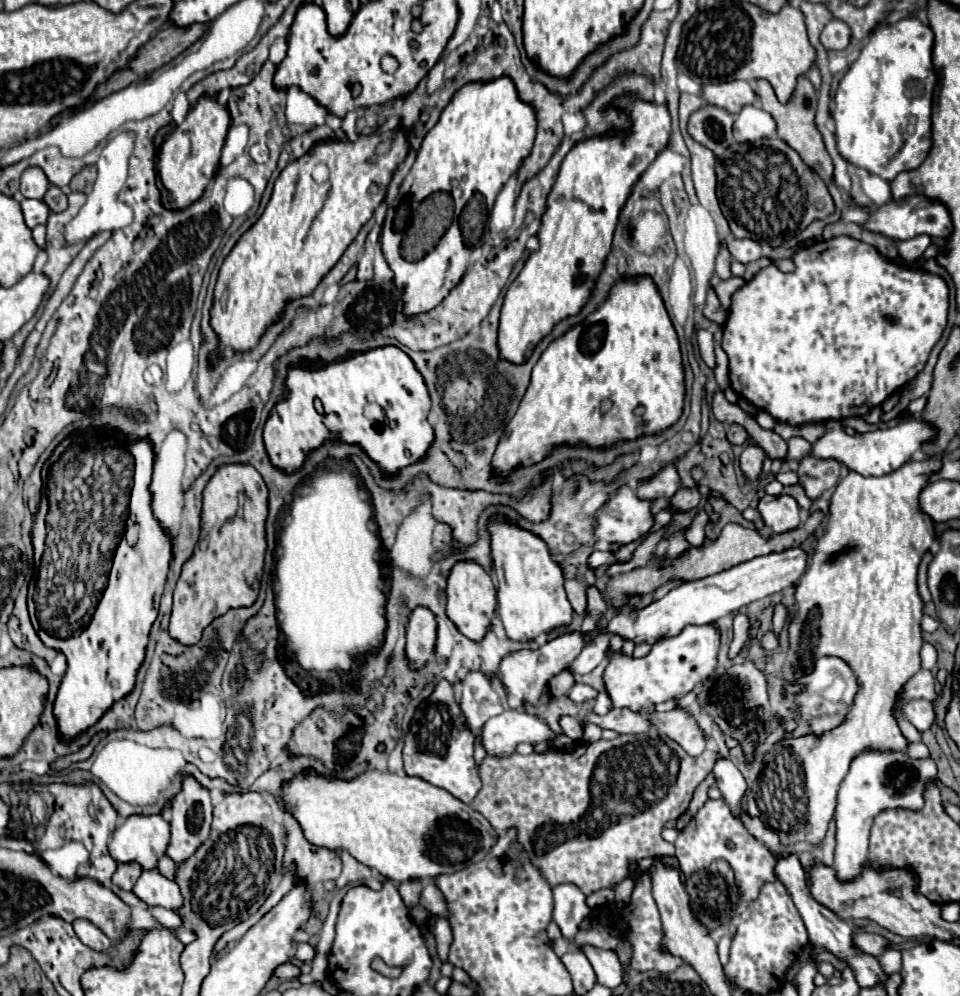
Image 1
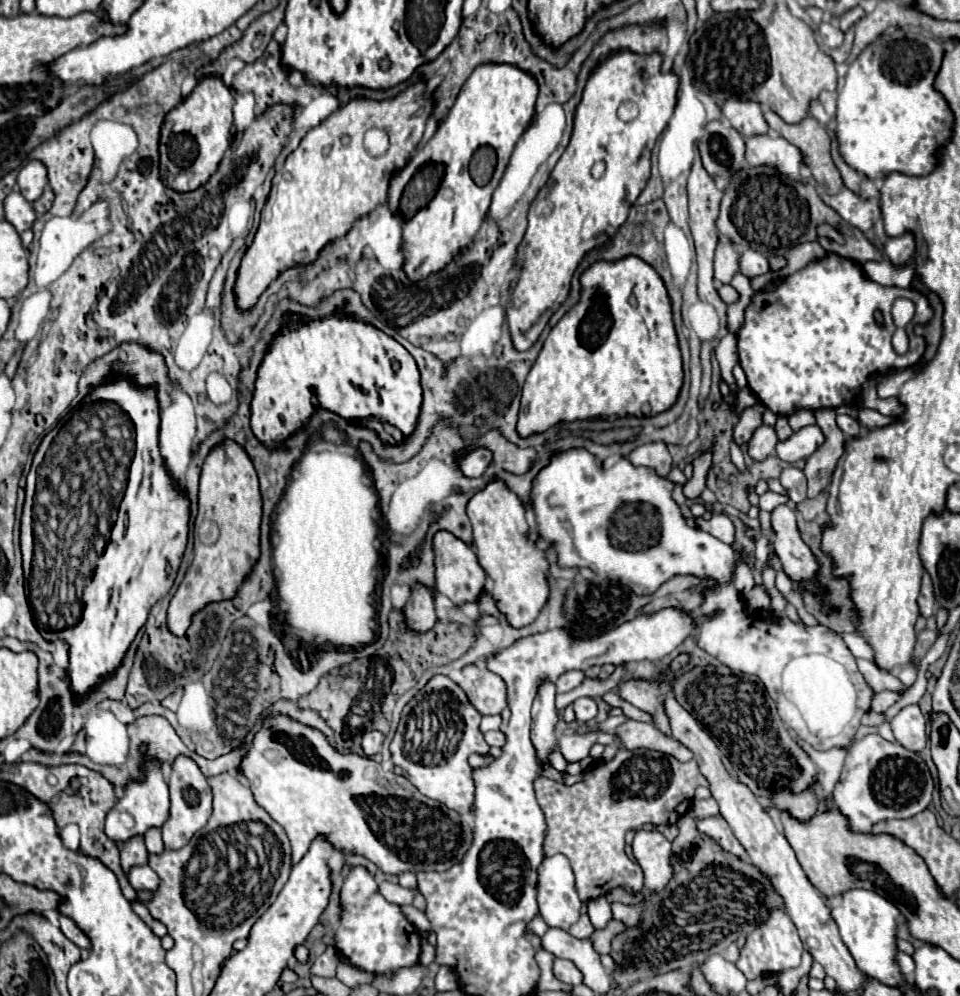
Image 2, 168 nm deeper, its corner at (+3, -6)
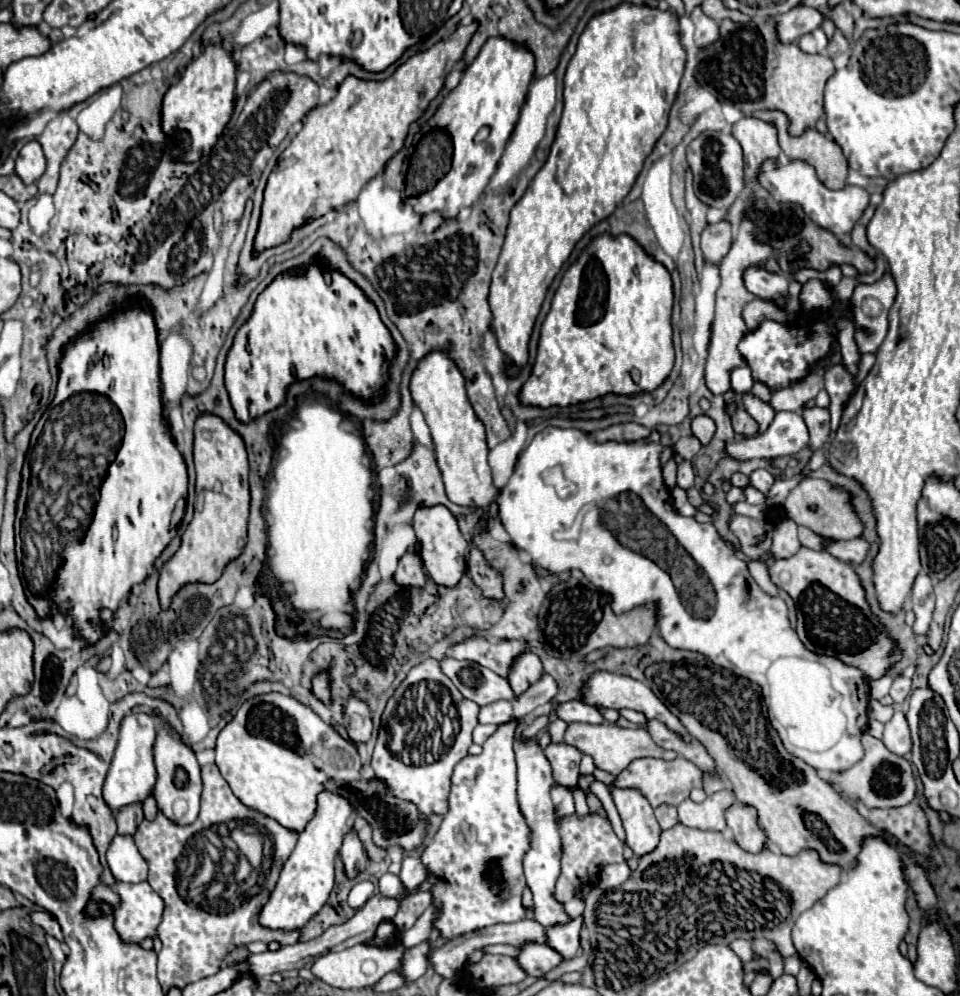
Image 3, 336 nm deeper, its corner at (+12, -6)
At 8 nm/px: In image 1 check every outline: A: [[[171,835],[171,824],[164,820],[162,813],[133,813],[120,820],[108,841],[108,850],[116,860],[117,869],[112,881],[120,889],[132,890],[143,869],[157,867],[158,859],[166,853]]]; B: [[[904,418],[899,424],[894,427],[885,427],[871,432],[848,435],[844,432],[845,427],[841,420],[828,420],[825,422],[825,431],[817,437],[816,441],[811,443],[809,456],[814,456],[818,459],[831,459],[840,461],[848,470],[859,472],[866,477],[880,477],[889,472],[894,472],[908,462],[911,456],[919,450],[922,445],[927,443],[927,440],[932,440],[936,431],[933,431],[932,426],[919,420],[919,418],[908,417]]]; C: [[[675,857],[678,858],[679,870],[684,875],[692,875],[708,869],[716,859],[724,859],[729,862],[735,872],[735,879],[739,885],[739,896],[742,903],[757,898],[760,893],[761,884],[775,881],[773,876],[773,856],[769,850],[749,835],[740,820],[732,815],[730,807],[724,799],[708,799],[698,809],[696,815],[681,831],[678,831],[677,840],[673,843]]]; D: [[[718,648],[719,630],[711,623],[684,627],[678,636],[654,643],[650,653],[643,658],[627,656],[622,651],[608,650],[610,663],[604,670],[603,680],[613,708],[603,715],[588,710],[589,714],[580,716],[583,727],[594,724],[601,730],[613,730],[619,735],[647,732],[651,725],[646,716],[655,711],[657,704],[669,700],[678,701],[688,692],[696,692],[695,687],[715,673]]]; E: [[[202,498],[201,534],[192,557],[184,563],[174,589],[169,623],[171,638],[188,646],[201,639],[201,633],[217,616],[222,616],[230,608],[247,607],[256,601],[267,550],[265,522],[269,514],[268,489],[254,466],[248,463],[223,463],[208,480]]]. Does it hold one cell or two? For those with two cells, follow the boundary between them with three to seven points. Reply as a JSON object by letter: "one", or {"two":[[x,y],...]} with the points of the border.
{"A":{"two":[[117,863],[134,860],[142,869]]},"B":"one","C":"one","D":{"two":[[613,707],[625,707],[641,712],[645,716]]},"E":"one"}

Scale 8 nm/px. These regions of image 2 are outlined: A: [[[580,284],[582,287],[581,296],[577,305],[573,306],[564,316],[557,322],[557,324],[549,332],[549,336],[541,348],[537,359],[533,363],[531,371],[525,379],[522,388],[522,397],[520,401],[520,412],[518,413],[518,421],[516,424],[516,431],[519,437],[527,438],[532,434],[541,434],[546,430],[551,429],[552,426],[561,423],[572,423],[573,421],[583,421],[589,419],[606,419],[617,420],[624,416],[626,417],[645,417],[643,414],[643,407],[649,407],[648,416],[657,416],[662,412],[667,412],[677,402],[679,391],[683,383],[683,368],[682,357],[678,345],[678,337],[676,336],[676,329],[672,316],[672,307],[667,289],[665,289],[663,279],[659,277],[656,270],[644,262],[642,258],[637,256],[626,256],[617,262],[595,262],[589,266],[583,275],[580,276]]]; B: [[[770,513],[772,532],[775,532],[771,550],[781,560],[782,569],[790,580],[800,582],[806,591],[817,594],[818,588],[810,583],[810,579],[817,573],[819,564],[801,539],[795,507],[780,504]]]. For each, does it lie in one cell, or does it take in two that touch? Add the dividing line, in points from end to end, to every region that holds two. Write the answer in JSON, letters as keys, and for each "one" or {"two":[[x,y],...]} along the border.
{"A":"one","B":"one"}

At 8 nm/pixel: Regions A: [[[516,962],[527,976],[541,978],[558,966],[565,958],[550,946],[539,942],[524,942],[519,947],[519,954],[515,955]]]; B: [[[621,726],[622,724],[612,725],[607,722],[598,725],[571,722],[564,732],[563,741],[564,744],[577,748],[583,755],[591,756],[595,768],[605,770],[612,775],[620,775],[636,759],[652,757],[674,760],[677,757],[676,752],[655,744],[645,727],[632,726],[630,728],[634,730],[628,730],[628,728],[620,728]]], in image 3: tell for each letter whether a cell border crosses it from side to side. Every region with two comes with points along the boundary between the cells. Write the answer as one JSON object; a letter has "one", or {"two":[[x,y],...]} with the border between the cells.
{"A":"one","B":"one"}

